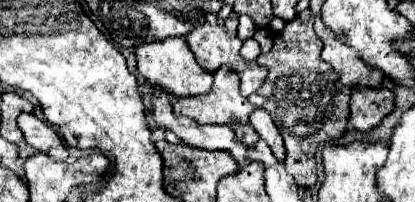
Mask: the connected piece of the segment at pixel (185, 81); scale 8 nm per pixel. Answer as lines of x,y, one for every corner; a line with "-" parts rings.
167,37
163,41
155,43
143,43
135,47
137,57
137,73
151,85
159,85
167,93
175,97
193,97
209,93
211,89
211,73
205,71
193,57
193,53
187,49
185,37

